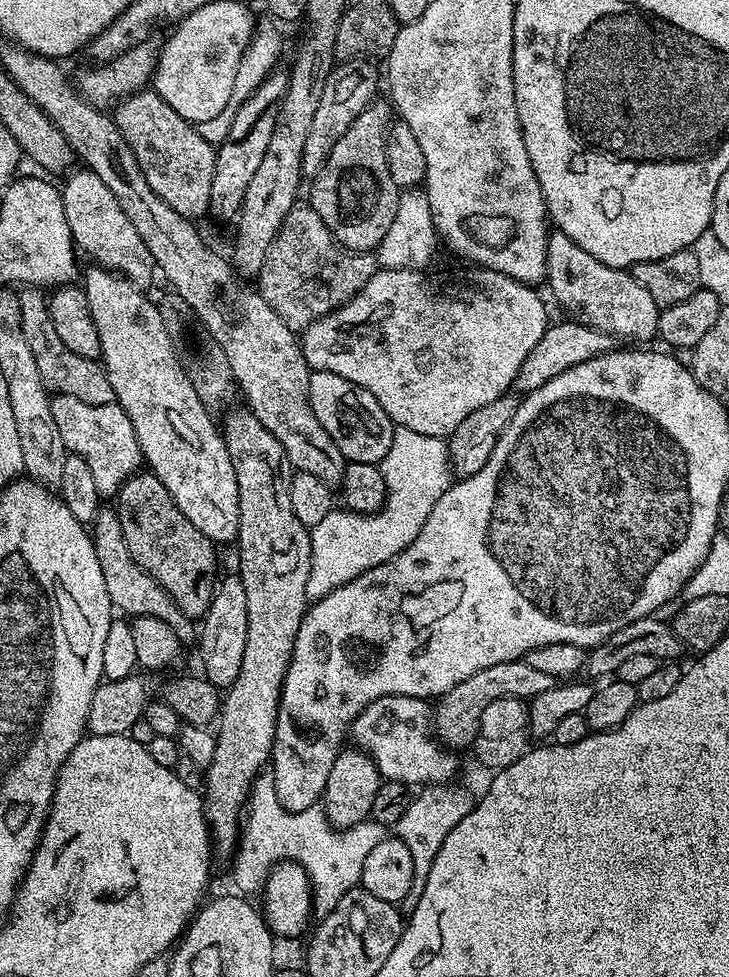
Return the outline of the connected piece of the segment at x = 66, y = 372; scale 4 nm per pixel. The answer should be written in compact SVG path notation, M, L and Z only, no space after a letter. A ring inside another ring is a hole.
M24 286L18 292L21 304L21 328L34 354L35 365L49 393L58 396L78 398L81 402L90 402L90 406L106 406L115 401L114 386L110 386L110 378L106 378L103 363L82 358L82 354L74 354L66 350L66 345L58 339L54 330L54 322L50 322L48 296L39 287Z

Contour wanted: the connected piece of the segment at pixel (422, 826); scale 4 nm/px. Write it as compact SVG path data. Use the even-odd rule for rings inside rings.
M424 786L419 789L418 795L411 801L409 809L402 815L395 825L394 832L404 841L414 858L414 882L412 883L412 896L420 897L426 886L426 878L432 869L434 858L438 858L438 850L442 850L442 842L446 842L446 834L470 814L474 807L474 796L464 788L457 786Z

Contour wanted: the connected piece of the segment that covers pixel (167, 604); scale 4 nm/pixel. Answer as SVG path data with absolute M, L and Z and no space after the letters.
M101 507L95 520L90 525L92 541L94 542L94 554L98 554L98 567L102 570L102 578L106 581L106 594L110 594L110 602L117 613L128 618L145 616L146 618L158 618L166 622L174 634L180 639L181 645L195 641L198 636L197 625L182 610L178 610L178 602L154 582L154 578L134 558L130 558L130 546L126 546L126 538L122 534L122 522L115 507Z

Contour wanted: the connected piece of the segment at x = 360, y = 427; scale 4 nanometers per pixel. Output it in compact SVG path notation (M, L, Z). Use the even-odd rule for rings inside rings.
M313 372L310 378L310 406L318 422L322 422L322 430L326 430L326 434L334 438L334 446L342 450L345 461L379 465L380 460L386 458L386 450L390 450L396 428L370 390L362 390L362 386L354 386L354 382L346 382L346 378L338 374Z

